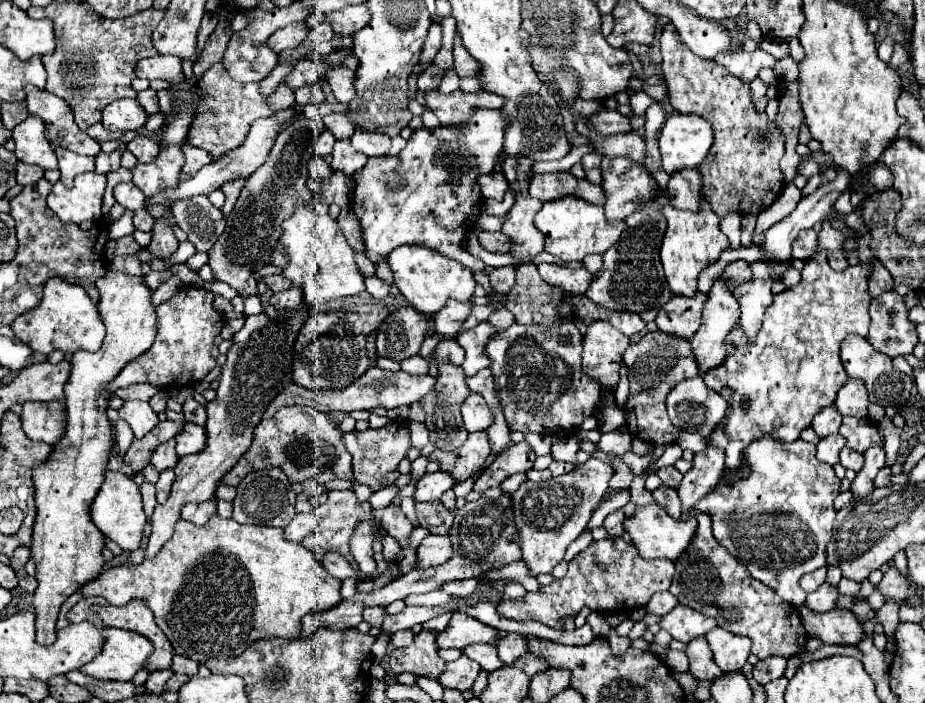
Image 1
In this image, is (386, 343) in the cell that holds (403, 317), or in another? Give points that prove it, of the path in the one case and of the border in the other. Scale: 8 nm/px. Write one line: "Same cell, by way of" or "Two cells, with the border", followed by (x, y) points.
Same cell, by way of (391, 329)

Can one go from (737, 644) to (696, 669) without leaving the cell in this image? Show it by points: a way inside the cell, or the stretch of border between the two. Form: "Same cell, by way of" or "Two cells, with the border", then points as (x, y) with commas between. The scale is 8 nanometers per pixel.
Two cells, with the border (705, 636), (707, 638), (707, 643), (709, 643), (710, 650), (713, 652), (714, 662), (721, 668), (721, 671), (724, 674)

